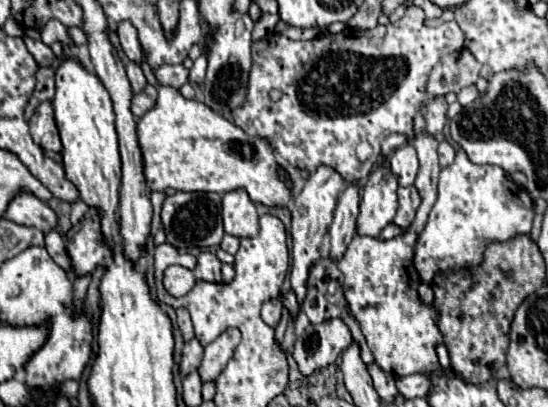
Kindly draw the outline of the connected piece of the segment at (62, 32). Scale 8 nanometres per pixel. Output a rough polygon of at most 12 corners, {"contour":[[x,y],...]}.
{"contour":[[50,20],[42,30],[42,42],[74,46],[68,28],[60,20]]}

